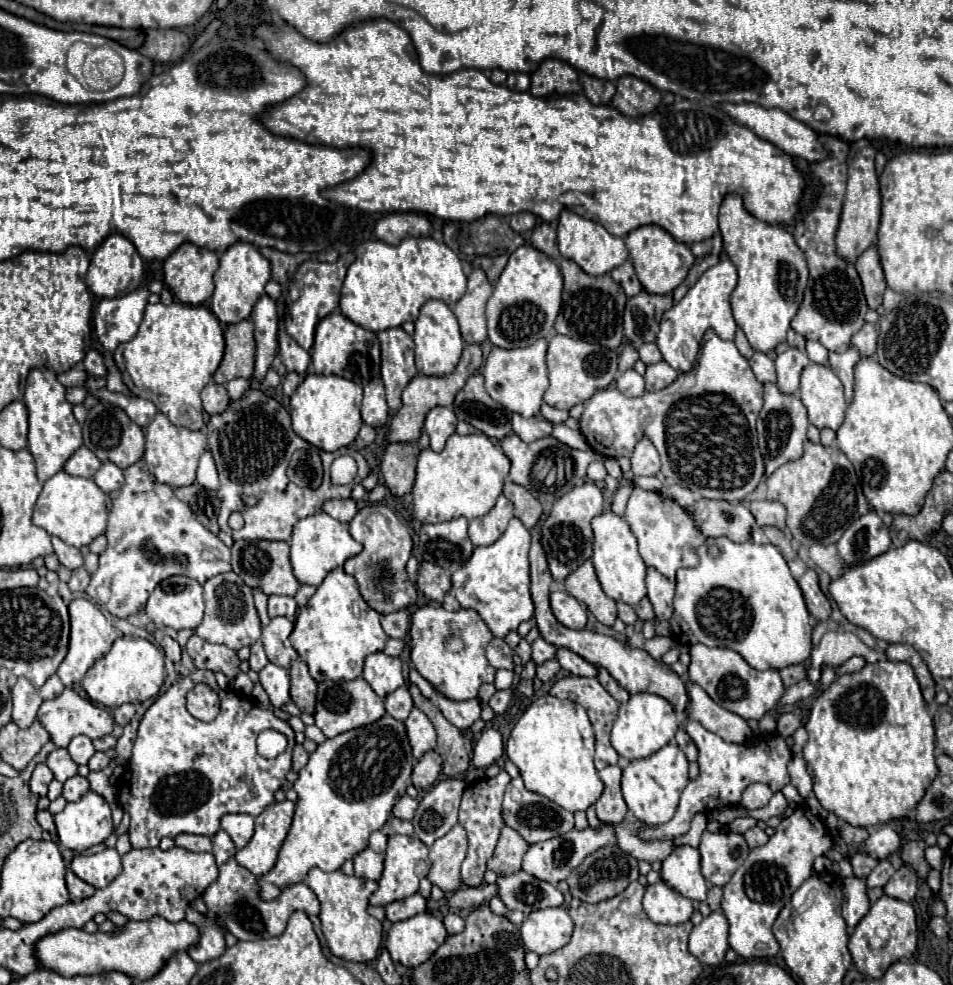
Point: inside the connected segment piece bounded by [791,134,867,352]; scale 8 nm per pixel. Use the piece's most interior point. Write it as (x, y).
(833, 309)

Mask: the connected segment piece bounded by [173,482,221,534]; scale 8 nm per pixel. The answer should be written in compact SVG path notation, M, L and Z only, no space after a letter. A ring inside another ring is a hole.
M197 482L191 484L191 486L185 486L185 488L175 488L173 490L175 496L189 504L193 514L197 516L197 520L213 534L219 532L219 524L217 524L217 514L219 514L219 498L217 498L217 492L211 492L203 486L199 486Z

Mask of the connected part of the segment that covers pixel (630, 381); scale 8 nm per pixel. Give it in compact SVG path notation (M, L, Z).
M633 368L625 370L623 374L619 374L617 380L615 380L615 384L617 384L617 390L619 390L621 394L629 396L629 398L637 398L637 396L641 396L641 394L645 392L643 376L637 374Z

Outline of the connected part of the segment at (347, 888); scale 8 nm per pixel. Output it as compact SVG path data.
M311 868L305 884L317 894L321 902L321 930L329 944L329 950L333 956L353 960L353 962L371 962L377 958L379 946L381 946L381 922L367 914L367 904L371 892L375 892L377 882L373 880L361 880L357 876L347 876L341 870L335 872L323 872L319 868Z

